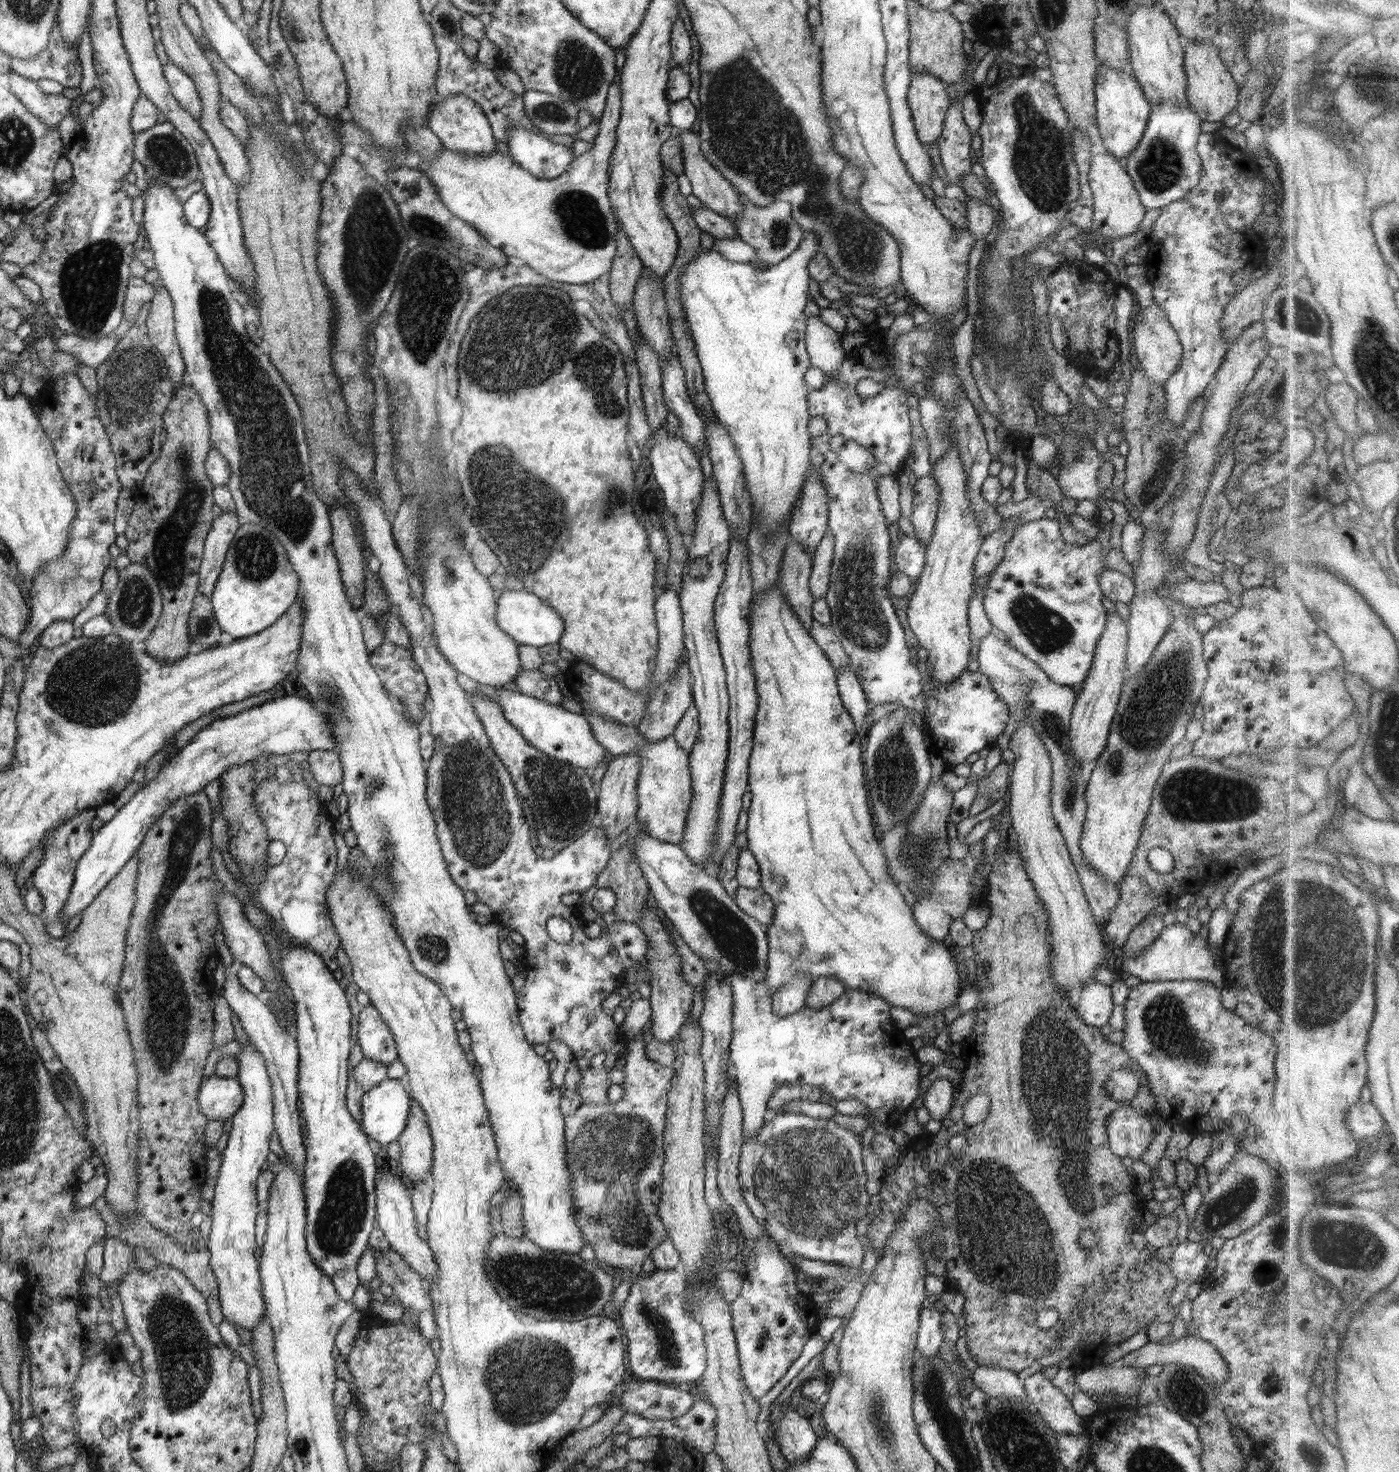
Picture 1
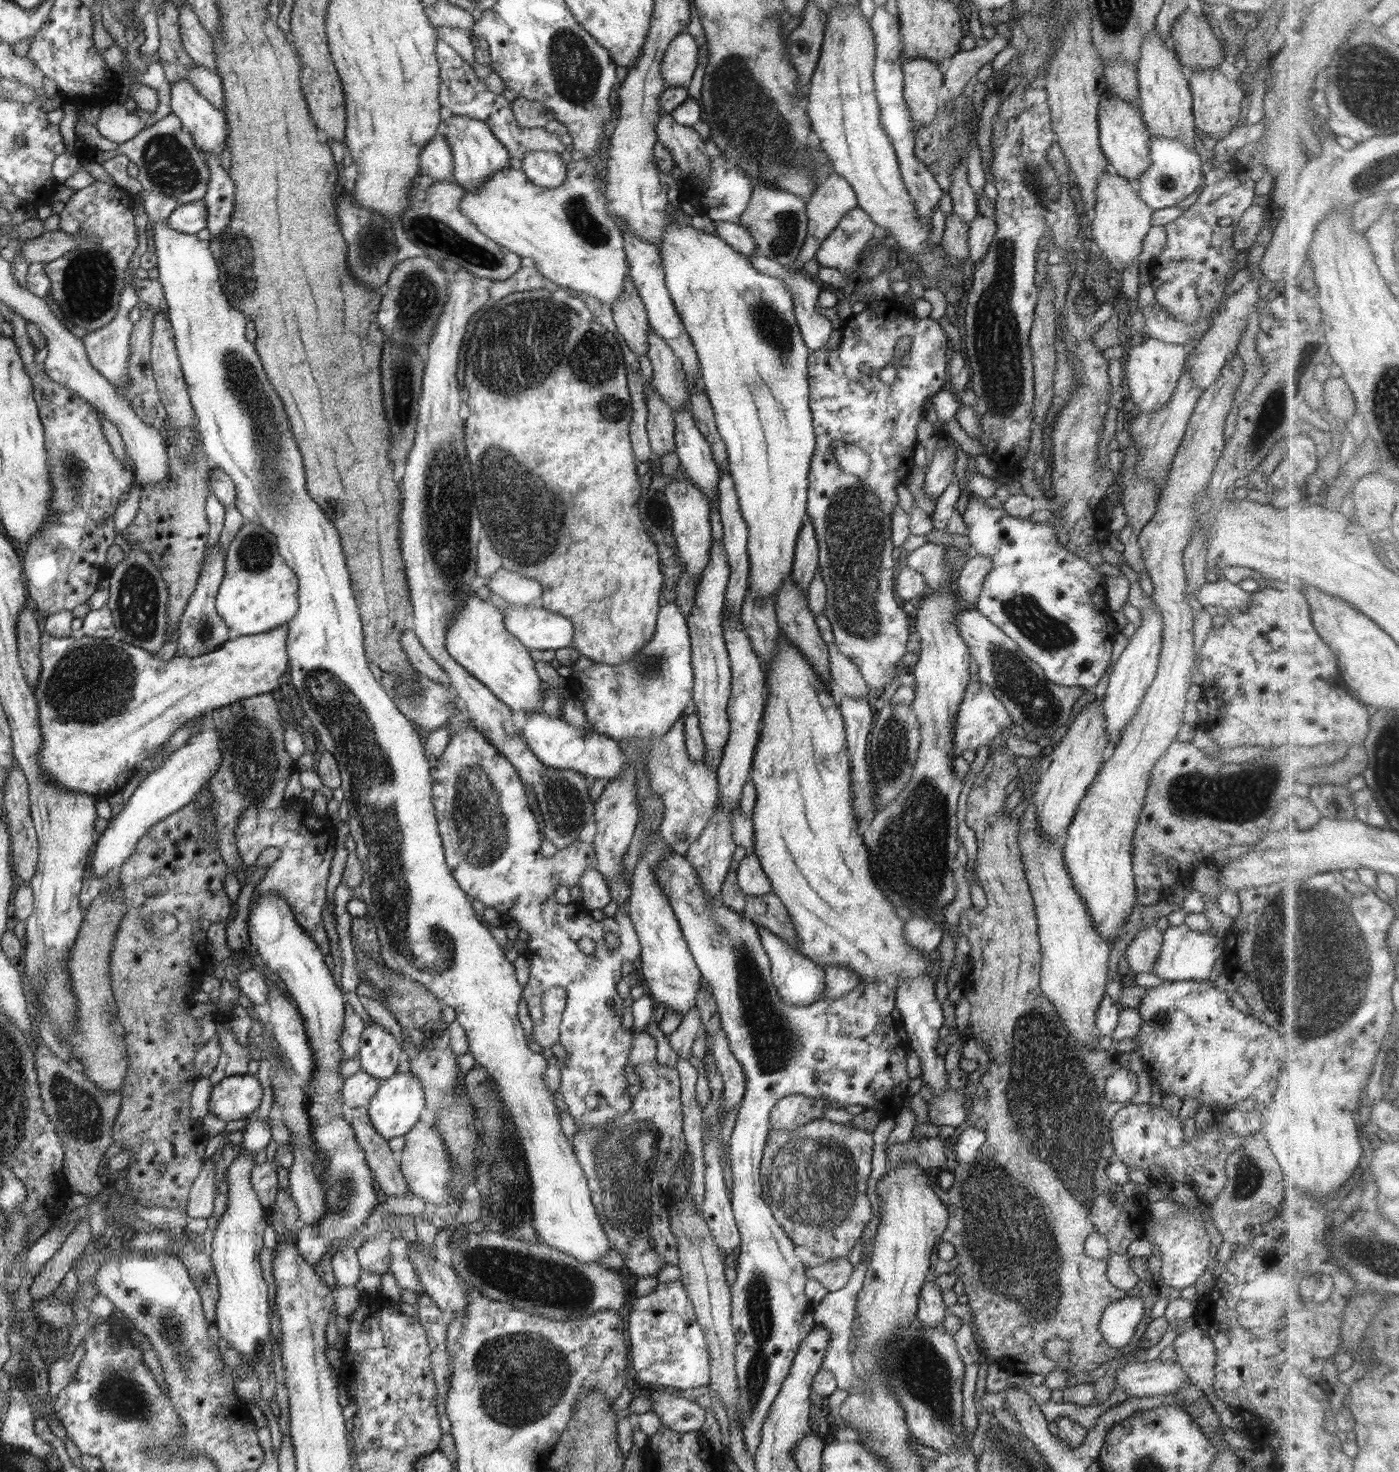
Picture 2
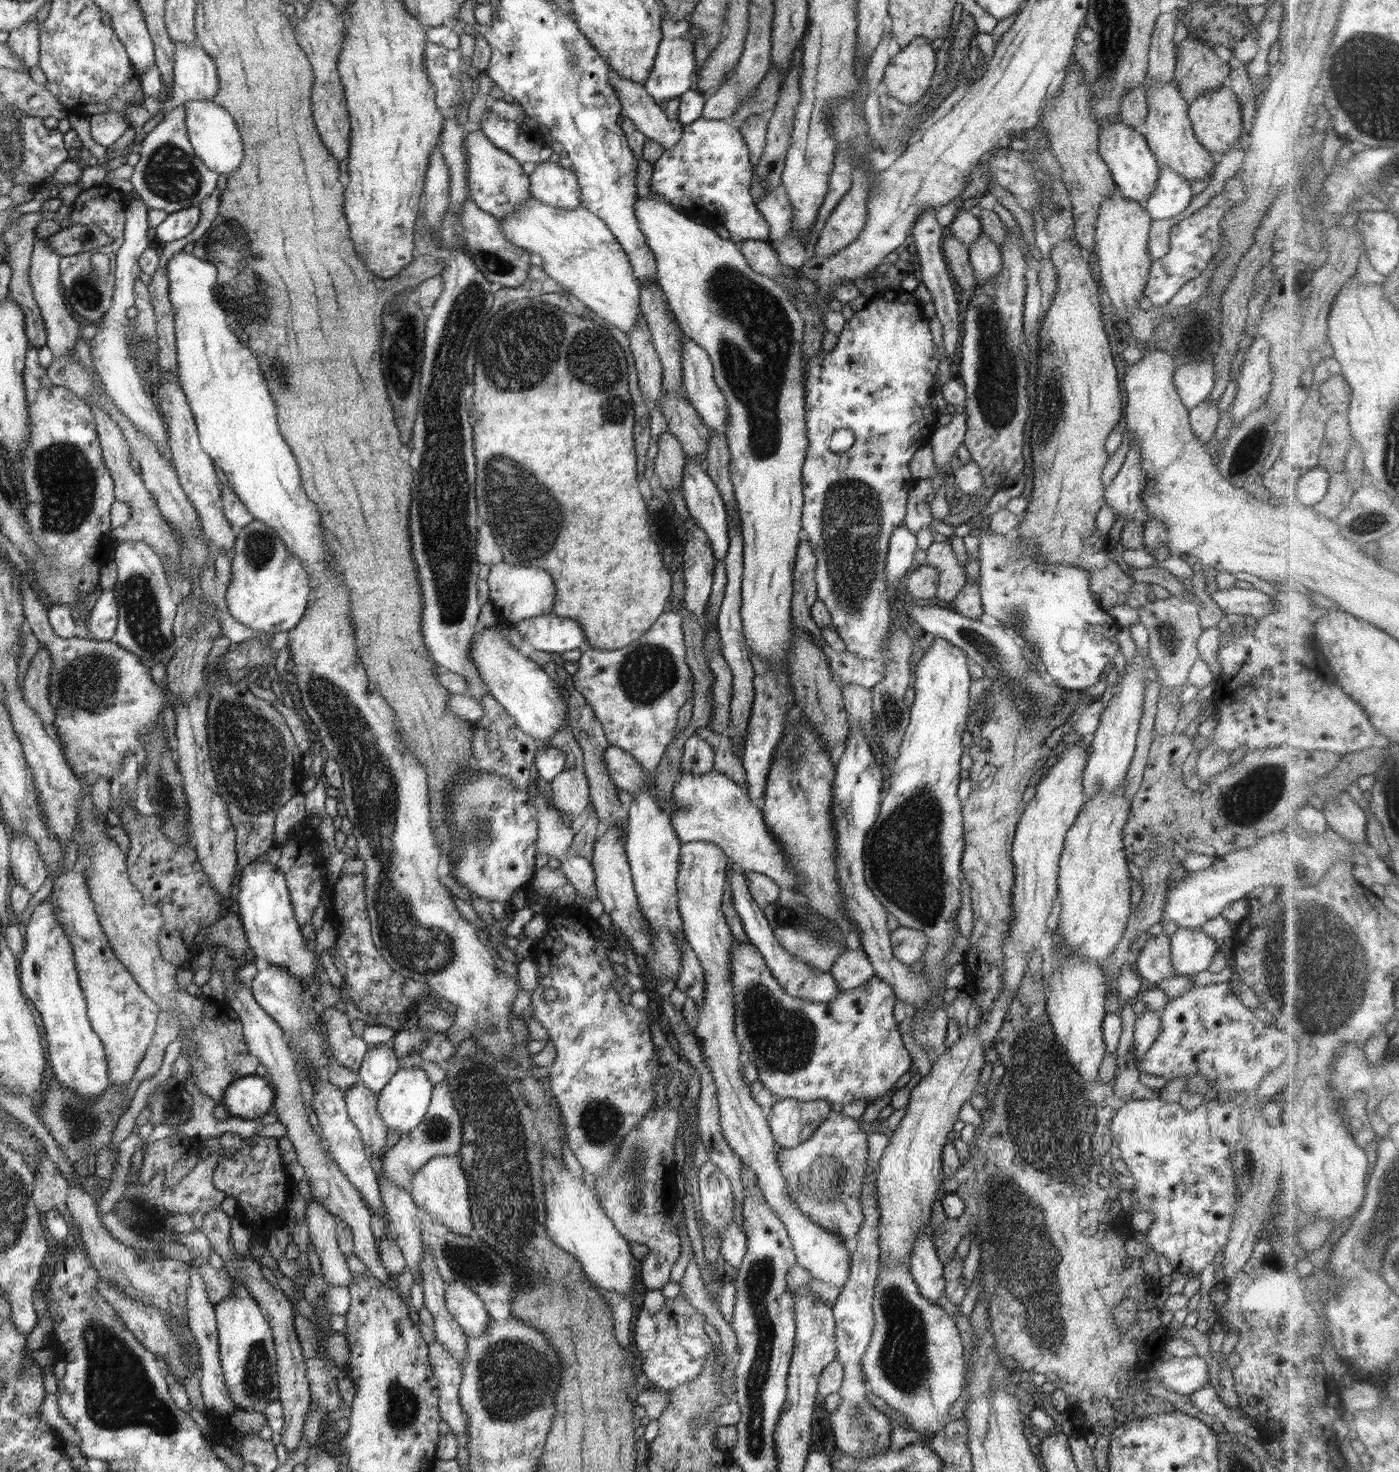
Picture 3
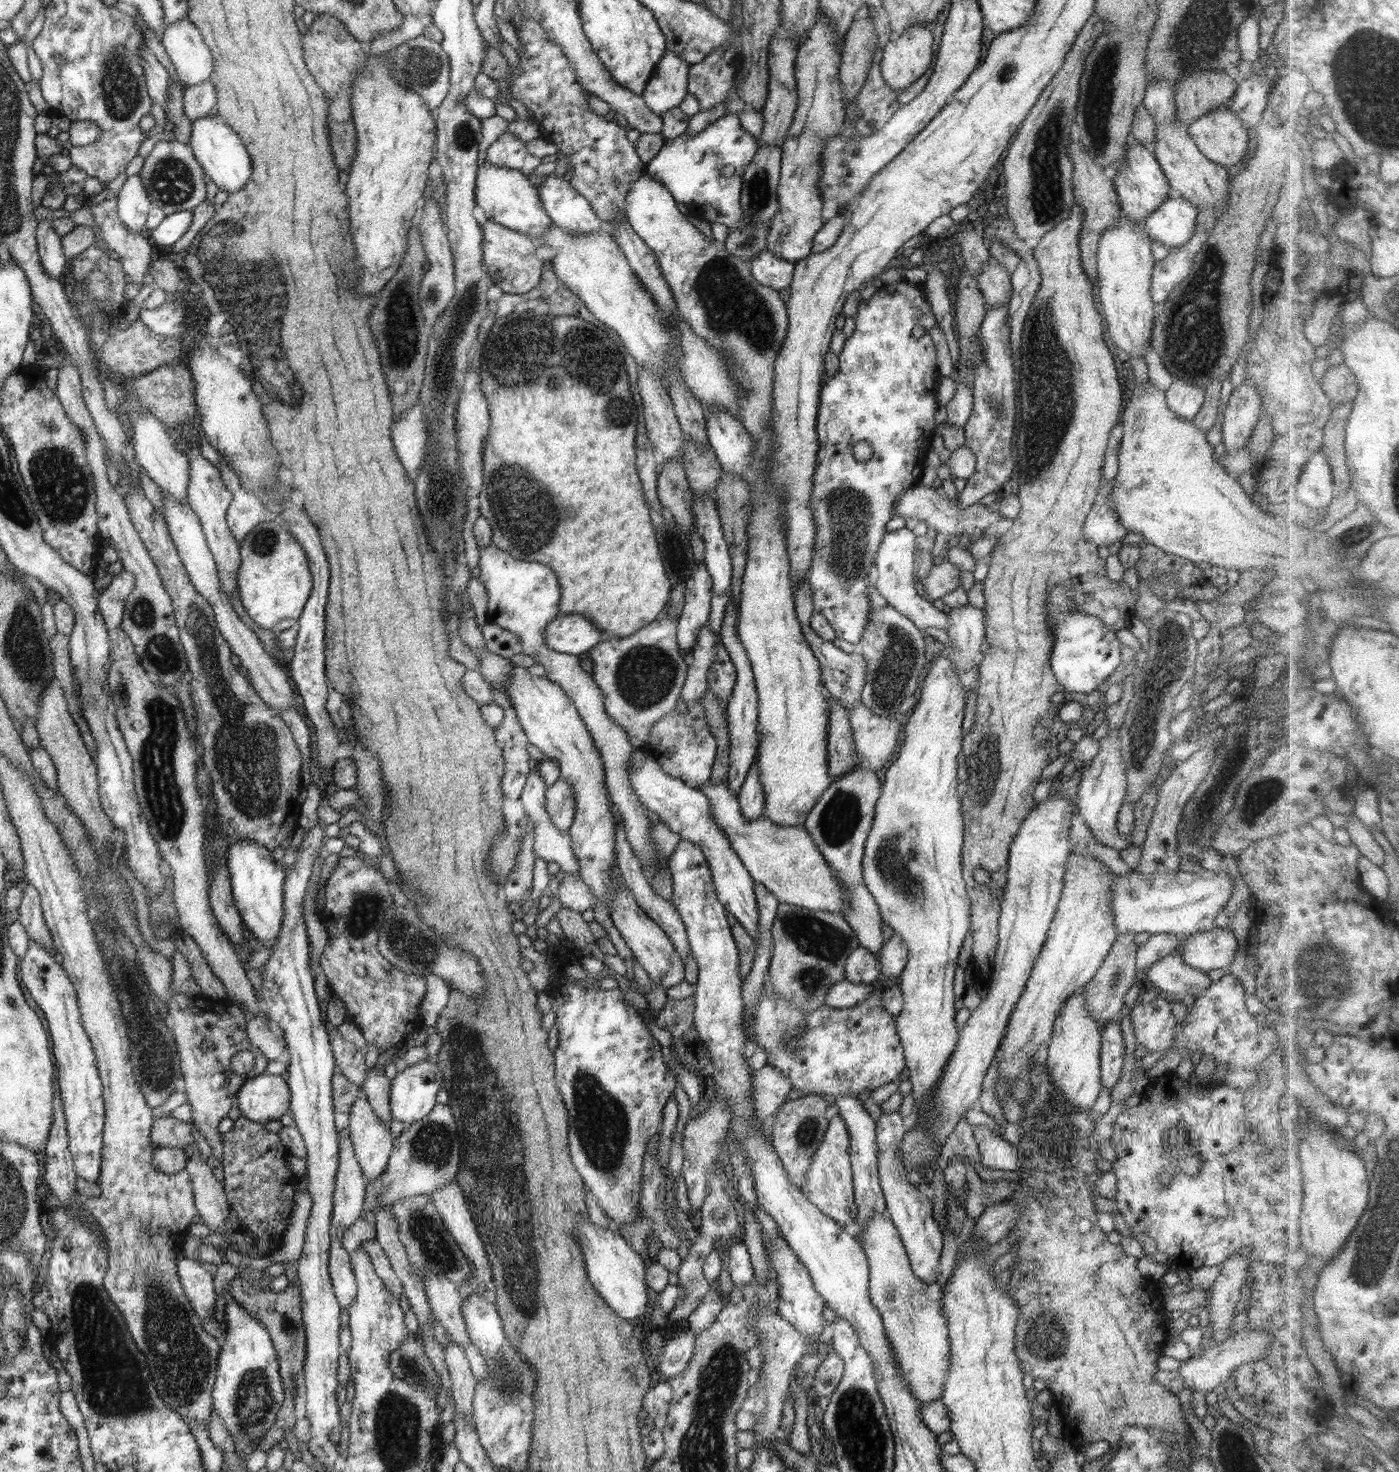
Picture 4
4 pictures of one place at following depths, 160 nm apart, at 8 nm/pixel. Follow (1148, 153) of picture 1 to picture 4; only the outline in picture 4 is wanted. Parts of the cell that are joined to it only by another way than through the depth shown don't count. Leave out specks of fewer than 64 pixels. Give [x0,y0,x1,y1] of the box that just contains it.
[1143,192,1197,251]

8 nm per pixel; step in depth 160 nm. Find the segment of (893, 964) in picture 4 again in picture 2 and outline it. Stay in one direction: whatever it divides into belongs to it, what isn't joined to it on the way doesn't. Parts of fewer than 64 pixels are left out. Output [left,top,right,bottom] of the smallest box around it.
[904,915,943,955]

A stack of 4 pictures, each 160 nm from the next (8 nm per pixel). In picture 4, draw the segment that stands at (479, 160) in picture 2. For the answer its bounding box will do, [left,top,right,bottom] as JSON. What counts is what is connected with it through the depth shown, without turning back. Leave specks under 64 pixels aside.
[475,162,552,244]

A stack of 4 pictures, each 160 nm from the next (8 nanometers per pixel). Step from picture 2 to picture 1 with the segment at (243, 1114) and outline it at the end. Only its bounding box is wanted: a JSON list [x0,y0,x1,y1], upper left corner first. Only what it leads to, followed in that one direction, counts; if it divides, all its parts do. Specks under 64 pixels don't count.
[197,1074,244,1121]

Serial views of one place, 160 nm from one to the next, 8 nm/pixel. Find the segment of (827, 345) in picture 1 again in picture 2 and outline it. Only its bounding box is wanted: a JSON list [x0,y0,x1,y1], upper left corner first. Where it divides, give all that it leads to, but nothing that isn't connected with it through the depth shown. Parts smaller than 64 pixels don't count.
[749,253,833,352]

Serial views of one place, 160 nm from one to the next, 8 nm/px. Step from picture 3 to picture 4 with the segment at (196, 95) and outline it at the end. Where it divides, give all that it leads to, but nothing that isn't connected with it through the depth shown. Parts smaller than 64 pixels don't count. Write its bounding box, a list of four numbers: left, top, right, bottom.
[162,17,214,87]

